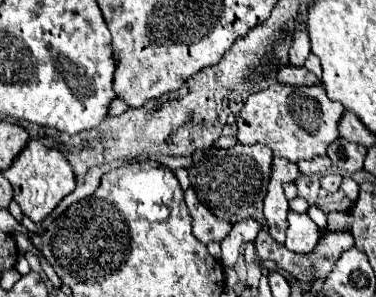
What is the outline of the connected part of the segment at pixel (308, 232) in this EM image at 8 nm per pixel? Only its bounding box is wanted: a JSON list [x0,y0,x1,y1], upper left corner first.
[284,214,318,254]

